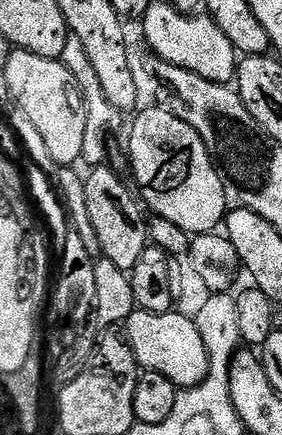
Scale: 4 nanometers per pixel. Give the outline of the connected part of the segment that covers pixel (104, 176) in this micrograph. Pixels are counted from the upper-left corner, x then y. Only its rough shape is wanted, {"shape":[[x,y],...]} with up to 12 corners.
{"shape":[[111,165],[84,178],[100,253],[131,272],[150,244],[145,211]]}

